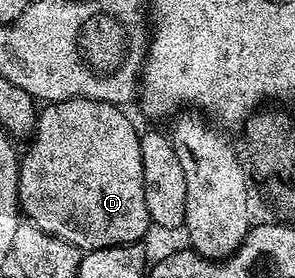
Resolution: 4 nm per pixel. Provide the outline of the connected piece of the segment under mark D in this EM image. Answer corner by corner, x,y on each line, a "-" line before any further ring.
73,98
63,102
51,102
41,107
38,123
34,125
34,132
29,139
26,154
21,155
18,168
18,204
25,221
36,224
40,232
48,232
60,240
68,240
80,251
99,250
123,246
129,242
142,242
146,229
151,229
152,223
148,216
148,204
144,204
144,164
140,164
140,130
134,127
132,119
126,115
127,111
120,106
113,106
111,102
88,100
87,98

